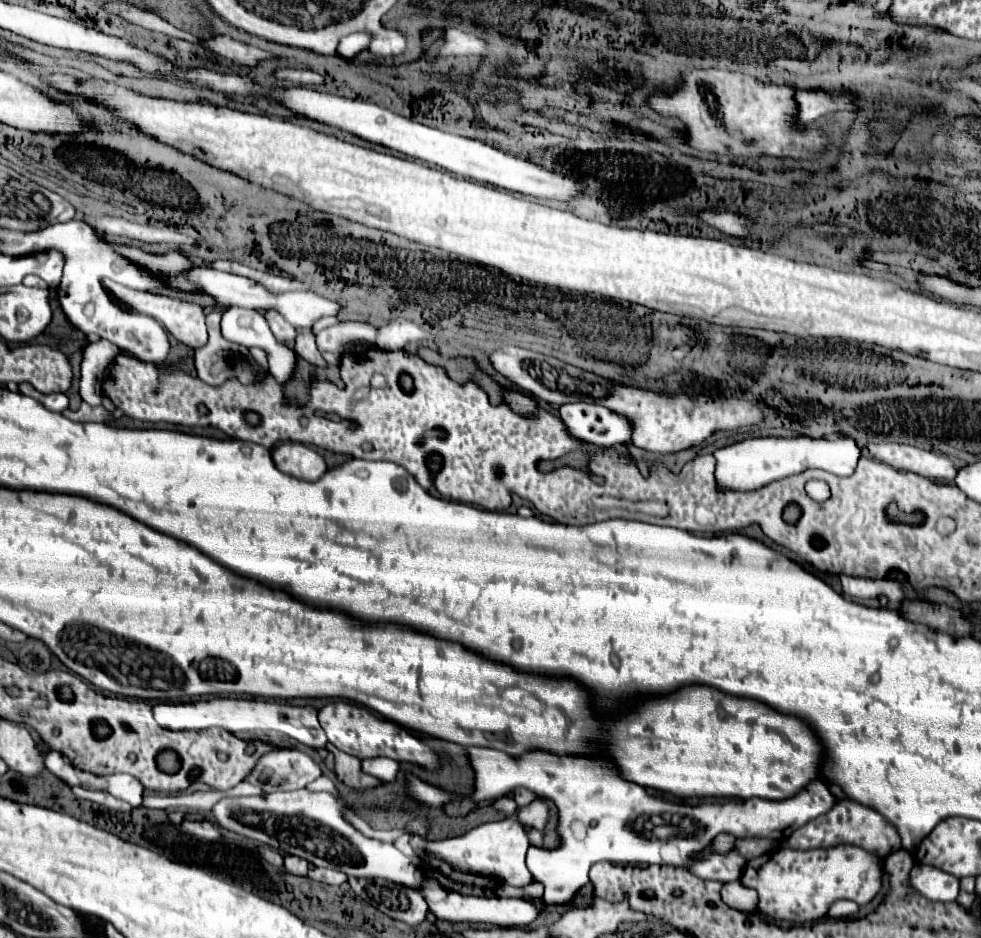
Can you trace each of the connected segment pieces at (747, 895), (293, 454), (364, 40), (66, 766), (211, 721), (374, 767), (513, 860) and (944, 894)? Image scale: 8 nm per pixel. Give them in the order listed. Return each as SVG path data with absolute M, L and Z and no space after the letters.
M732 881L726 883L720 891L722 901L726 905L730 905L732 909L738 911L746 911L746 913L756 913L758 911L758 891L754 891L752 887L742 887L742 881Z
M284 443L276 447L272 459L278 469L304 481L316 481L326 473L326 463L322 455L318 455L304 443Z
M352 33L352 35L348 35L348 37L344 37L344 39L340 41L338 53L340 53L342 57L346 57L346 59L352 59L352 57L356 57L362 49L368 49L368 45L370 45L370 35L366 35L366 33Z
M46 751L44 755L44 765L46 765L46 769L48 771L52 771L56 777L60 777L62 781L66 781L70 787L74 787L74 785L78 785L80 781L82 781L82 777L78 779L78 767L74 767L70 761L68 761L68 757L64 757L62 753L58 753L58 751Z
M214 697L208 701L192 701L192 703L154 703L154 717L160 727L180 731L180 729L208 729L222 727L230 733L240 731L280 731L308 747L320 749L328 743L324 731L318 723L318 711L308 707L296 707L290 703L274 701L274 699L232 699L232 697Z
M374 757L374 759L364 759L362 761L362 769L370 775L374 775L381 782L392 782L396 777L400 767L399 763L394 759L386 759L386 757Z
M516 817L502 819L500 823L484 823L484 825L470 829L468 833L464 833L460 837L450 837L450 839L442 839L442 841L428 841L418 835L412 835L410 845L416 855L420 855L420 857L434 855L434 857L446 861L448 865L452 865L456 871L492 877L492 879L498 879L512 887L526 887L534 881L534 877L530 875L530 871L524 863L524 855L526 855L526 849L530 847L530 843L528 843L524 827L520 825L520 821Z
M914 865L908 879L910 889L924 895L930 901L956 901L960 892L960 880L934 867Z

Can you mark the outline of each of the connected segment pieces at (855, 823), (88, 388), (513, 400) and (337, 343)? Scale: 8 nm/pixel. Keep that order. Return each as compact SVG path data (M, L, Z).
M854 801L836 803L826 815L820 815L818 819L802 825L786 841L786 847L800 849L800 851L828 849L828 847L836 847L836 845L858 845L858 847L862 847L862 849L866 849L866 851L870 851L878 857L886 857L888 853L898 851L902 847L896 829L890 823L886 823L884 817L880 817L876 811L872 811L868 807L862 807Z
M96 341L88 343L82 351L82 363L80 363L80 395L90 405L100 405L100 383L102 373L106 365L118 355L120 349L112 345L110 341Z
M504 391L504 401L520 415L530 415L534 411L534 405L536 401L522 395L522 393L516 393L516 391Z
M340 321L326 327L316 335L316 345L320 351L342 353L350 345L374 345L378 337L378 327L366 321Z

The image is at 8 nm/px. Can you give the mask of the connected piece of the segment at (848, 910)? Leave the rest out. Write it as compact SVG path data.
M834 901L832 905L830 905L830 917L850 917L850 915L854 915L858 911L858 905L854 903L854 901Z

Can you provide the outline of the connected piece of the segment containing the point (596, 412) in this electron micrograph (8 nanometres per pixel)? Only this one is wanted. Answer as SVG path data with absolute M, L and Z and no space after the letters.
M566 403L560 407L560 417L568 431L598 447L612 447L630 441L630 423L594 403Z

